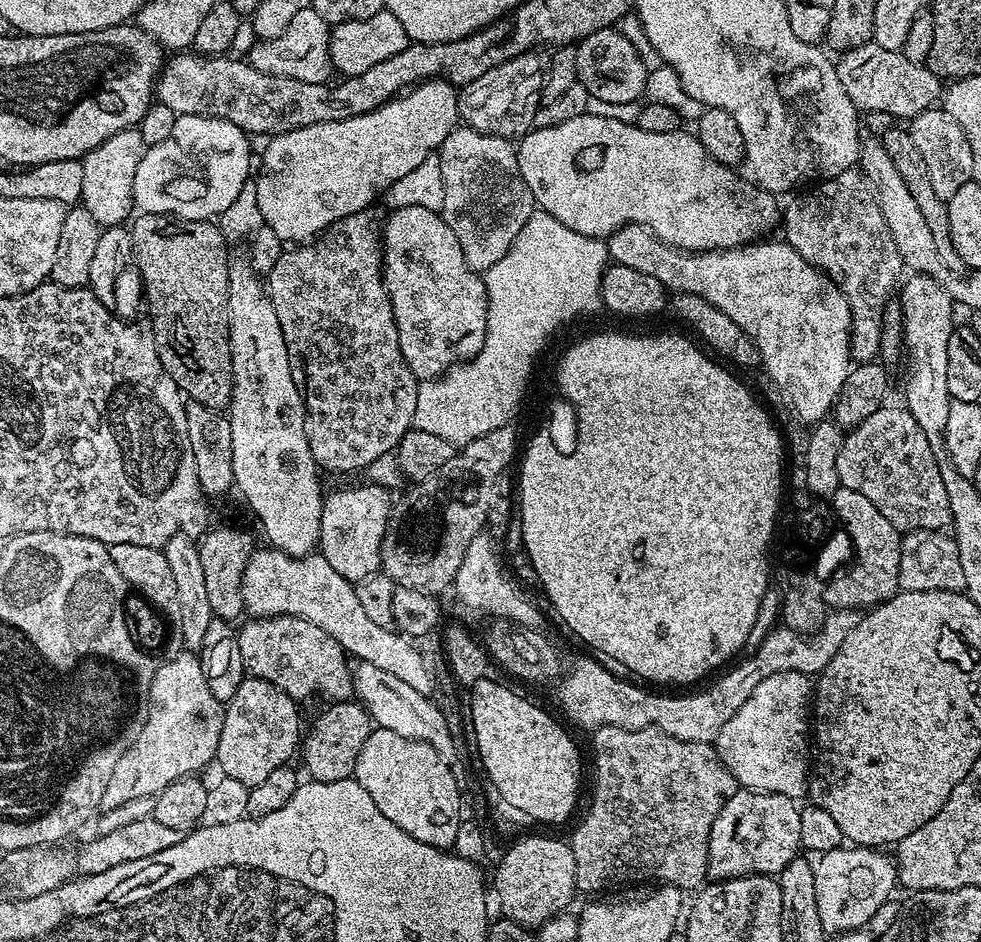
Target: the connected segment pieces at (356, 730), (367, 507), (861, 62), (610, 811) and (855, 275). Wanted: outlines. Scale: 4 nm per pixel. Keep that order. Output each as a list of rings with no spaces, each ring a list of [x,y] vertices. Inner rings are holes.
[[[355,699],[337,700],[329,703],[328,708],[312,724],[312,729],[305,731],[302,736],[302,756],[304,752],[304,768],[309,772],[309,777],[318,782],[338,782],[347,780],[355,773],[358,754],[362,754],[362,746],[366,746],[366,738],[370,738],[374,727],[372,716],[364,705]]]
[[[363,482],[364,484],[356,484],[353,488],[340,488],[337,492],[327,493],[324,496],[324,509],[322,510],[322,518],[320,519],[320,543],[318,545],[319,555],[326,558],[326,562],[330,562],[330,566],[334,566],[334,570],[338,570],[338,574],[342,574],[342,578],[353,582],[365,580],[367,576],[375,576],[381,571],[380,566],[380,551],[382,550],[382,538],[386,534],[386,530],[390,527],[392,519],[392,506],[394,503],[394,496],[389,489],[381,485],[376,485],[371,482]]]
[[[870,43],[843,53],[835,61],[835,66],[838,82],[842,82],[842,86],[846,89],[846,94],[850,94],[850,102],[854,102],[857,110],[864,114],[872,111],[882,111],[893,118],[900,118],[900,116],[911,118],[922,114],[922,110],[937,107],[938,101],[942,96],[940,77],[935,76],[924,64],[910,62],[910,58],[906,58],[903,51],[882,50],[882,46]]]
[[[602,726],[595,729],[591,736],[592,748],[596,751],[596,789],[592,792],[592,805],[589,806],[588,813],[585,814],[572,836],[570,835],[571,852],[574,854],[577,889],[581,893],[592,892],[588,894],[600,894],[629,882],[642,881],[674,885],[684,892],[699,889],[707,879],[709,834],[714,826],[714,818],[718,818],[718,810],[722,810],[724,803],[738,790],[734,774],[730,774],[730,770],[726,770],[726,766],[718,758],[715,747],[711,743],[699,744],[698,742],[679,740],[657,728]]]
[[[857,169],[821,180],[796,195],[788,198],[782,210],[783,239],[836,283],[847,298],[852,314],[853,361],[875,361],[880,355],[884,310],[904,270],[876,196]]]

